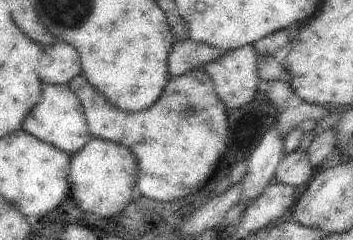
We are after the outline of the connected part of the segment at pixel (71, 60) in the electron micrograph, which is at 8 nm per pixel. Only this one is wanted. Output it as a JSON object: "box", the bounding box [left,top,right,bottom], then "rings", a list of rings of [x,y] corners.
{"box":[40,42,82,85],"rings":[[[56,42],[44,48],[50,59],[50,67],[44,67],[40,75],[46,84],[68,85],[74,77],[82,73],[80,55],[74,46],[64,42]]]}

